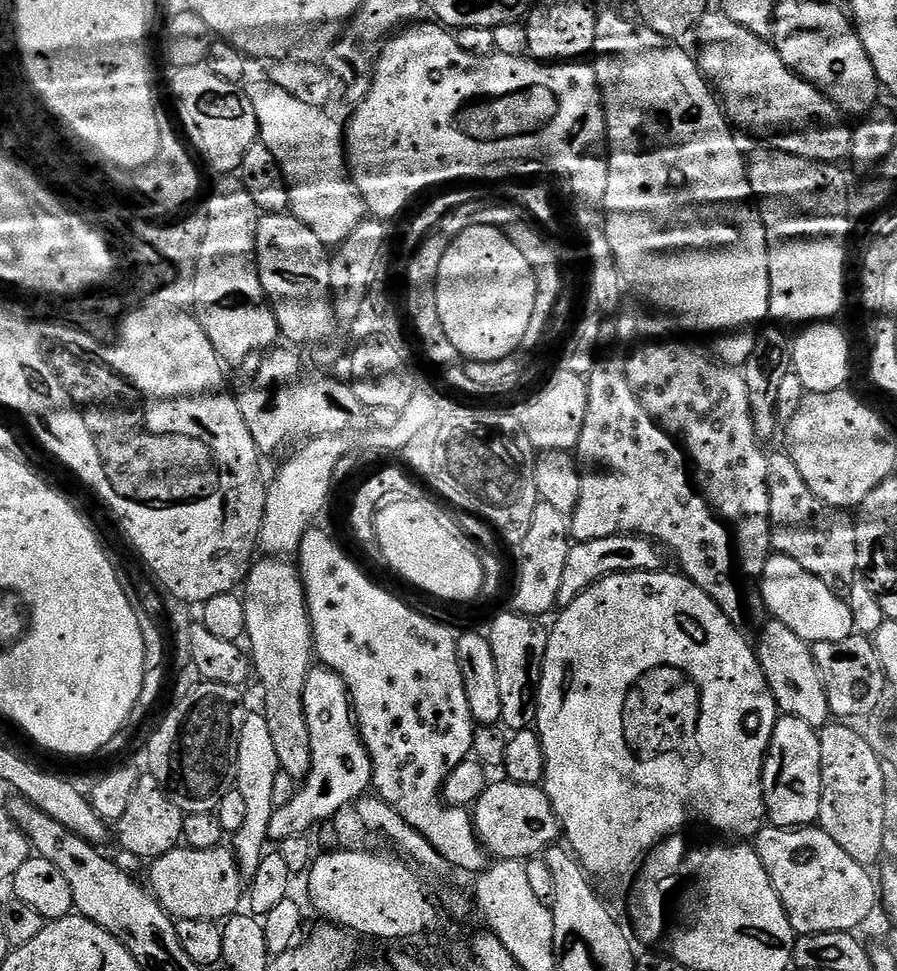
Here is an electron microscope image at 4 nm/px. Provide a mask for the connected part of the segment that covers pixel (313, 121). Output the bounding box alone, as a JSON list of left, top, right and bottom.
[246,78,366,250]

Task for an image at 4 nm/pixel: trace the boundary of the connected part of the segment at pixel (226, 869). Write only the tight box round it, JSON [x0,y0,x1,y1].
[147,846,246,922]

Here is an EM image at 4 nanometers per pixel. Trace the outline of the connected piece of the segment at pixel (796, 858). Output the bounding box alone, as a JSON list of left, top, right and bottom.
[754,826,878,936]

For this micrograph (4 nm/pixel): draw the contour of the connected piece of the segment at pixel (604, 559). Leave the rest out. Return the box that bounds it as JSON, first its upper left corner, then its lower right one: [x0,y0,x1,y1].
[558,536,665,608]

